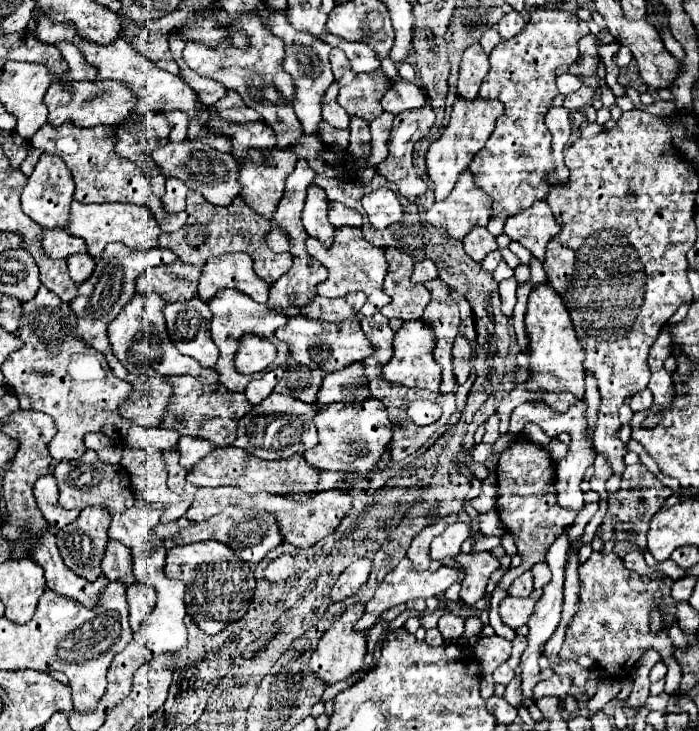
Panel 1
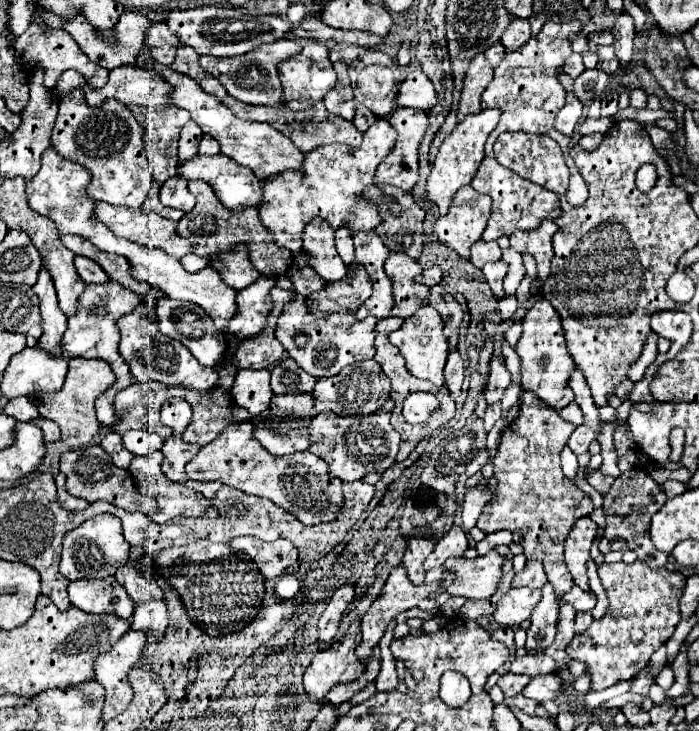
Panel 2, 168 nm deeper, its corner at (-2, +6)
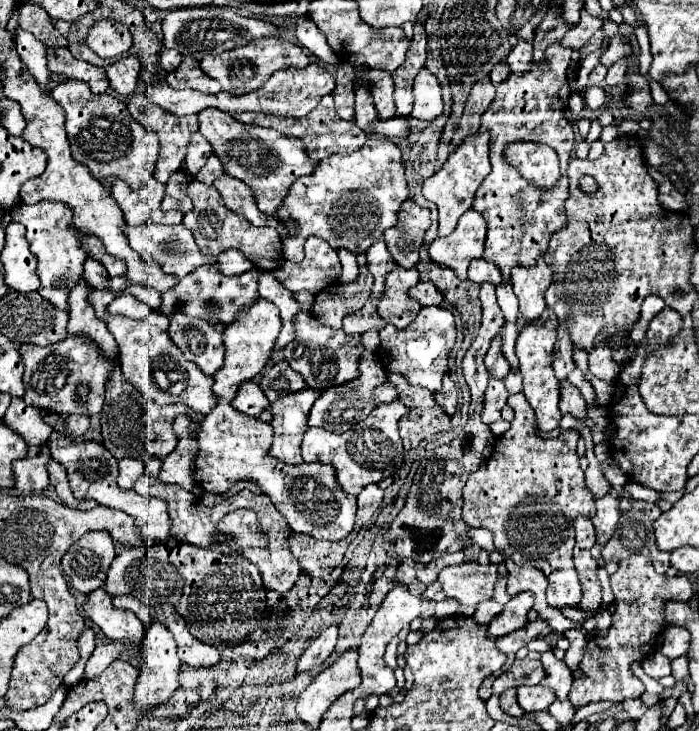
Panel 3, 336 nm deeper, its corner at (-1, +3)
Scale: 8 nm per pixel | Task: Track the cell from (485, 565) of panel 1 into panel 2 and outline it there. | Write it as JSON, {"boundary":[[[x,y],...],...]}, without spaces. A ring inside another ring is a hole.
{"boundary":[[[496,550],[486,556],[470,558],[450,558],[444,562],[444,570],[454,572],[454,582],[446,588],[452,596],[462,596],[466,600],[490,598],[502,578],[504,556]]]}

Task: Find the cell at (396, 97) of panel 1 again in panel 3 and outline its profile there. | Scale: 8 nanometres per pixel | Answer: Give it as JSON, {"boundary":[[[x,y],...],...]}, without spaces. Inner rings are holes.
{"boundary":[[[425,67],[417,73],[413,83],[415,93],[415,105],[413,105],[413,117],[423,121],[433,121],[443,111],[443,99],[441,99],[441,87],[433,73],[429,73]]]}

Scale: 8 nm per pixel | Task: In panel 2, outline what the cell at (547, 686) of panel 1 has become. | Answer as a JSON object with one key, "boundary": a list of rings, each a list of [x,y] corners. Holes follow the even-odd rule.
{"boundary":[[[546,674],[546,676],[536,676],[528,682],[528,686],[522,690],[526,698],[532,698],[536,702],[546,702],[554,700],[558,696],[558,690],[562,688],[562,680],[558,674]]]}

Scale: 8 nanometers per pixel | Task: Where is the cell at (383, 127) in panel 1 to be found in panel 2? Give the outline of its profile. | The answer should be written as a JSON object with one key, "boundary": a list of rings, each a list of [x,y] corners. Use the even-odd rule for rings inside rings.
{"boundary":[[[378,118],[364,134],[364,140],[358,148],[346,144],[328,144],[320,146],[306,154],[304,166],[300,170],[288,170],[274,180],[262,182],[264,202],[260,206],[262,224],[274,236],[274,242],[288,248],[294,256],[302,252],[302,234],[312,218],[324,218],[332,230],[348,226],[352,236],[356,232],[374,230],[382,218],[374,202],[360,198],[364,188],[374,182],[374,172],[378,164],[390,154],[396,142],[396,130],[386,118]]]}

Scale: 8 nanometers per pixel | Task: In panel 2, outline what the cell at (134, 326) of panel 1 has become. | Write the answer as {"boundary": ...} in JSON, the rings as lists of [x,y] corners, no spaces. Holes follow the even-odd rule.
{"boundary":[[[150,302],[138,304],[138,308],[134,312],[126,314],[118,320],[118,328],[120,328],[120,334],[122,334],[120,354],[128,362],[134,382],[152,382],[152,380],[156,380],[156,382],[170,384],[170,386],[182,384],[184,388],[200,390],[200,392],[206,392],[206,390],[216,386],[218,372],[214,368],[202,366],[190,354],[190,350],[184,344],[164,336],[158,330],[158,318],[156,318],[156,312],[154,312],[154,304],[150,304]]]}

